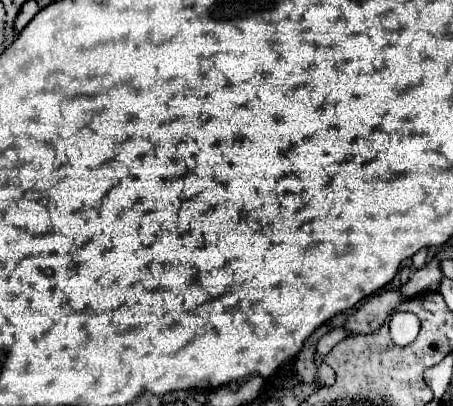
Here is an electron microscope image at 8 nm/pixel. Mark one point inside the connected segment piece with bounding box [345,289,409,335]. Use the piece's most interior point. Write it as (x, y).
(373, 313)

